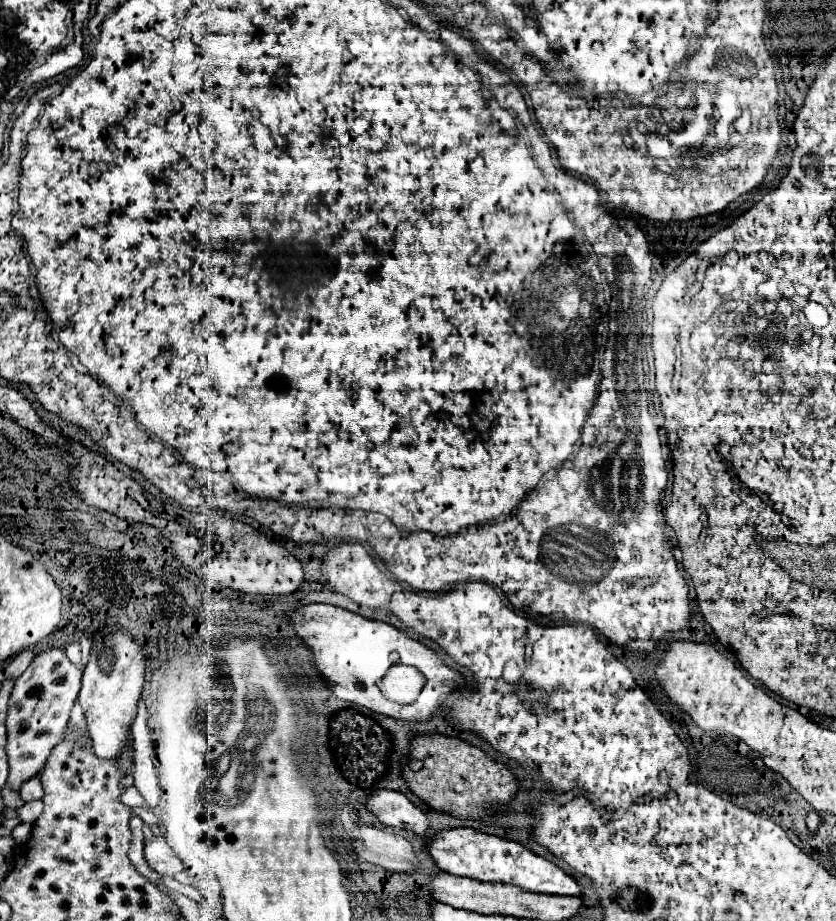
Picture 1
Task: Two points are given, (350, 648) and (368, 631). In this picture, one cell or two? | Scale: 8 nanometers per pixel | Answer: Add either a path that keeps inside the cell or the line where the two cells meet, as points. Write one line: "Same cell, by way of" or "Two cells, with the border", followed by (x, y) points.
Same cell, by way of (359, 641)

